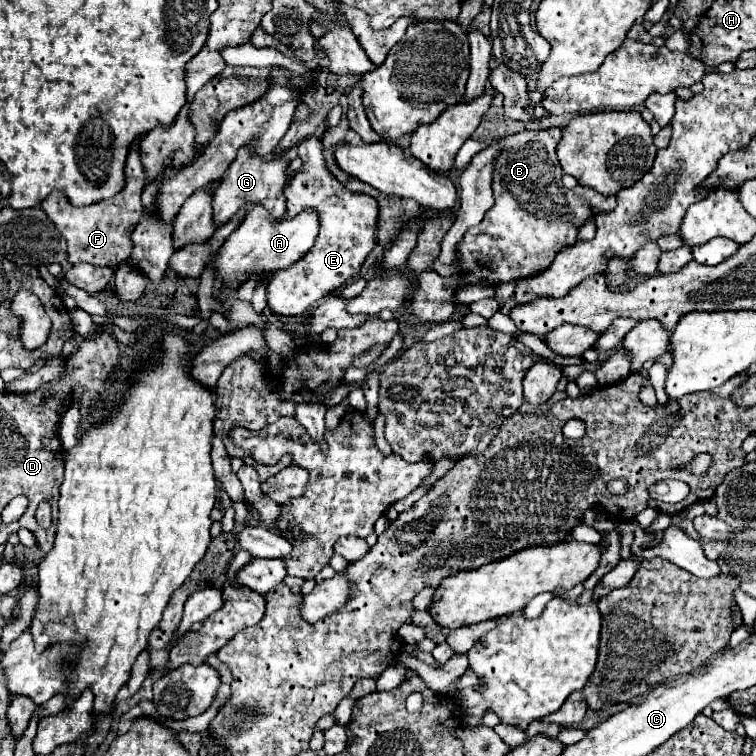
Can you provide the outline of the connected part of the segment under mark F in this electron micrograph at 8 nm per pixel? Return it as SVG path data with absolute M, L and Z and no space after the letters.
M139 141L129 151L127 163L125 163L125 189L117 193L113 199L93 203L89 207L73 207L63 191L51 191L51 195L41 203L41 209L47 213L47 217L55 223L57 231L67 239L67 259L71 265L77 263L91 263L91 265L117 265L123 263L131 255L131 233L133 227L137 227L137 219L143 215L141 207L141 191L145 187L145 175L143 165L139 161L137 151Z

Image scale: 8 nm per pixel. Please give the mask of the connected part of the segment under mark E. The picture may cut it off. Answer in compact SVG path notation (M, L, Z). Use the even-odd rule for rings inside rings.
M307 137L299 143L303 167L285 185L286 214L290 219L305 209L319 213L319 235L309 253L285 271L277 271L267 287L267 305L275 315L301 315L315 301L333 293L347 283L363 265L369 251L375 247L379 205L373 197L351 193L327 171L323 145L317 137Z

